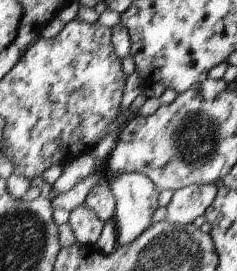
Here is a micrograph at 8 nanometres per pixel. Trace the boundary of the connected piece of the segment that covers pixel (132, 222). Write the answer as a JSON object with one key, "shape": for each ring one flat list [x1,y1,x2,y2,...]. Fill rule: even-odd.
{"shape":[[139,172,112,175,111,182,114,193,117,195,117,215,113,221,117,230,117,246,132,245,150,229,150,225,153,225,154,213,160,208,158,197,161,192,150,181,150,177]]}

